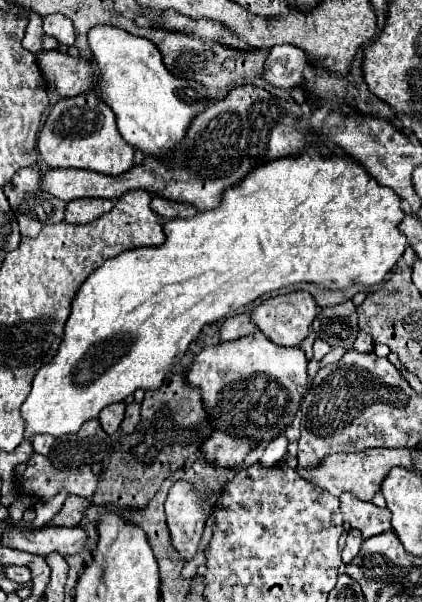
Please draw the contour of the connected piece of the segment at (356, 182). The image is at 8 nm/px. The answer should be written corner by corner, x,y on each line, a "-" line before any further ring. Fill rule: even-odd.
306,150
306,154
300,154
298,158
282,158
282,162
270,162
270,166
258,166
258,170
254,170
254,174
250,174
250,178
246,178
246,182
242,182
242,186
238,186
238,190
228,190
226,192
226,198
222,200
222,206
218,206
214,210
198,212
194,218
188,218
188,220
180,220
180,218
168,220
164,224
166,242
162,246
146,246
146,248
126,250
126,252
118,254
116,258
106,260
80,286
80,290
78,290
78,294
72,302
72,314
66,322
66,330
64,330
60,350
48,364
44,364
36,372
36,376
32,380
32,392
28,394
28,398
24,400
24,404
20,408
26,438
38,436
38,434
50,434
54,438
64,436
64,434
76,434
82,428
84,422
88,422
92,418
98,418
98,414
104,406
114,404
114,402
122,402
126,396
134,394
138,388
144,388
144,390
158,388
162,384
162,380
166,378
166,374
172,370
172,366
184,356
190,342
200,334
204,324
218,322
218,320
238,312
240,308
254,302
262,294
274,292
274,290
280,290
284,286
298,284
298,282
314,282
314,284
320,284
328,290
344,290
344,288
350,288
354,284
360,284
360,286
380,284
386,278
386,274
394,268
396,260
402,256
402,252
406,248
406,236
402,236
400,230
398,230
398,222
402,218
404,218
404,212
400,208
398,194
390,188
380,186
352,158
342,158
338,154
334,154
334,158
318,158
318,154
310,154
310,150

